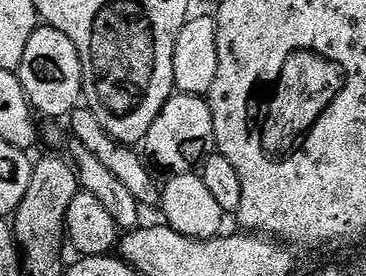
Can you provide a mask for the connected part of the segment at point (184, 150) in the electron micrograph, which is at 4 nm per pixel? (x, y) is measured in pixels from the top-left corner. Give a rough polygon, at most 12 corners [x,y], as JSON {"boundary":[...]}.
{"boundary":[[175,93],[144,140],[167,176],[197,172],[215,150],[209,102]]}

